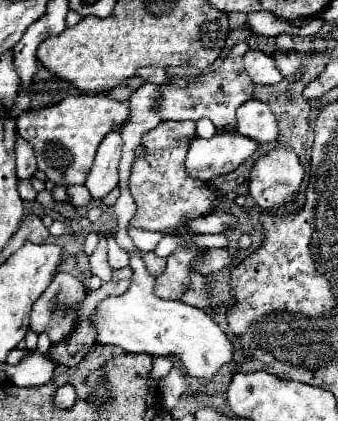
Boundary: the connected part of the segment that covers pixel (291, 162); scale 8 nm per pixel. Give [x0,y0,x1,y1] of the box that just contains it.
[249,145,303,209]

